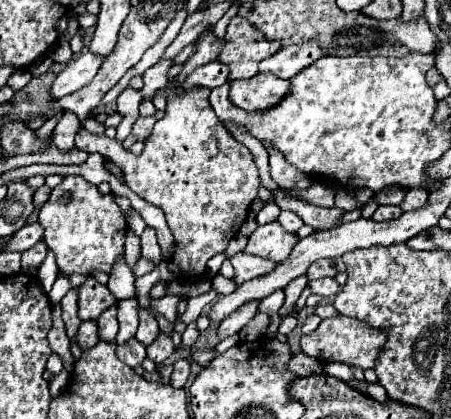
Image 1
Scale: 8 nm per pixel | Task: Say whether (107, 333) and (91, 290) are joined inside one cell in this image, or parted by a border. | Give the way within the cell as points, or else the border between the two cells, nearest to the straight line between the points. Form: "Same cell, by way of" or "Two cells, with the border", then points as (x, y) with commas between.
Two cells, with the border (97, 322), (100, 315), (106, 309), (117, 304)

